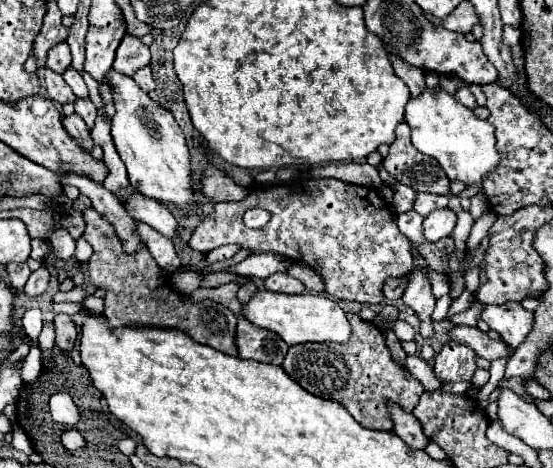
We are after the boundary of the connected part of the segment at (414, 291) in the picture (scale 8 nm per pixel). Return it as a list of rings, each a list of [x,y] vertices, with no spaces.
[[[412,268],[408,274],[408,288],[402,294],[402,300],[406,306],[410,306],[418,318],[420,318],[420,334],[428,338],[432,334],[432,320],[430,314],[436,306],[436,298],[432,296],[430,280],[426,268]]]

